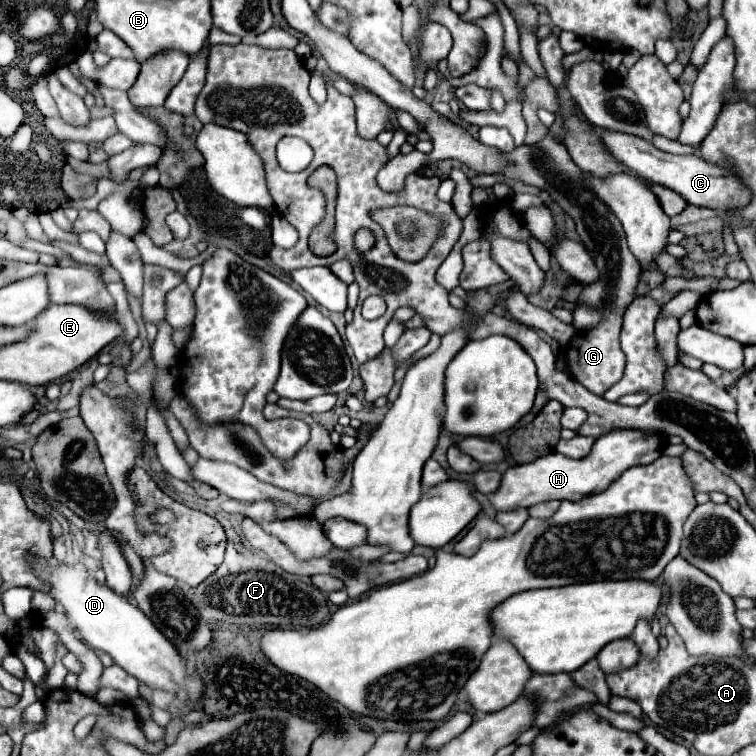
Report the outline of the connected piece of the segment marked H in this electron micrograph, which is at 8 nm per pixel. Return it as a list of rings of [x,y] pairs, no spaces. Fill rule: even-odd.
[[[607,432],[597,438],[589,456],[573,460],[561,456],[559,452],[551,452],[549,456],[537,458],[527,464],[509,466],[501,478],[501,484],[493,496],[489,494],[489,502],[497,512],[509,512],[517,508],[531,508],[539,502],[549,500],[581,500],[589,494],[603,492],[617,476],[621,476],[627,468],[637,464],[649,464],[661,456],[663,438],[649,436],[649,432]]]

